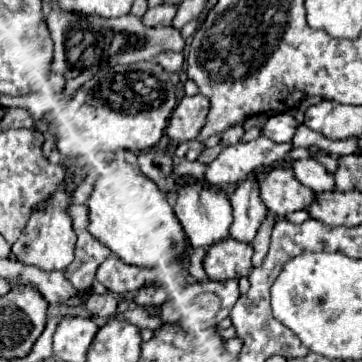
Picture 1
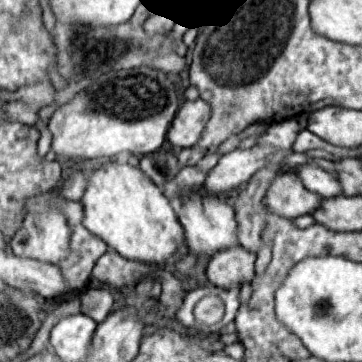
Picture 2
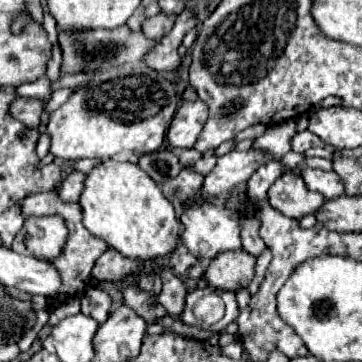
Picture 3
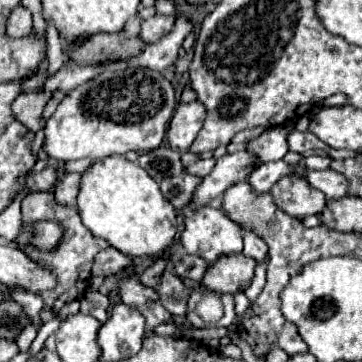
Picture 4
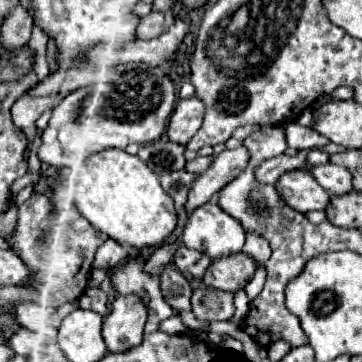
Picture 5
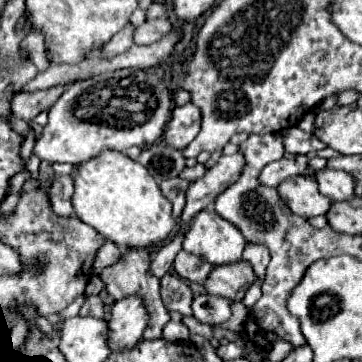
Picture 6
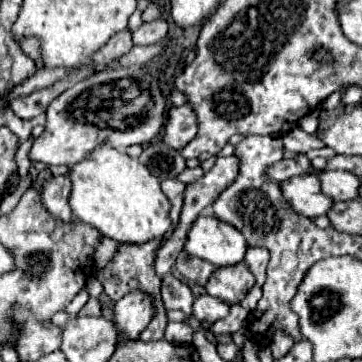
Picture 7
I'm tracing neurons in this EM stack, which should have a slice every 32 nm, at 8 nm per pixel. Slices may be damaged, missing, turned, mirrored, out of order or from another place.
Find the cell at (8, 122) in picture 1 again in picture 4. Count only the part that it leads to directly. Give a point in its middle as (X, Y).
(28, 107)

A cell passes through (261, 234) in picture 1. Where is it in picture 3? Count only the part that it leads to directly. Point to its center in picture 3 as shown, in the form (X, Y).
(262, 262)

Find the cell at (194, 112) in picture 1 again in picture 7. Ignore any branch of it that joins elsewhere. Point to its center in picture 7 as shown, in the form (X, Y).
(181, 127)

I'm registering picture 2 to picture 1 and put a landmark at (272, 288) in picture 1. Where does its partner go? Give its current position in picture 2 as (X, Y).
(275, 293)

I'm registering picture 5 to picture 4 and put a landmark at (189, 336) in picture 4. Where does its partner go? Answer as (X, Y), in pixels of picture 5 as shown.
(190, 331)

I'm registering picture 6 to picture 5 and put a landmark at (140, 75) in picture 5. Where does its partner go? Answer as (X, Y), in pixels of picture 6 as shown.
(139, 80)

